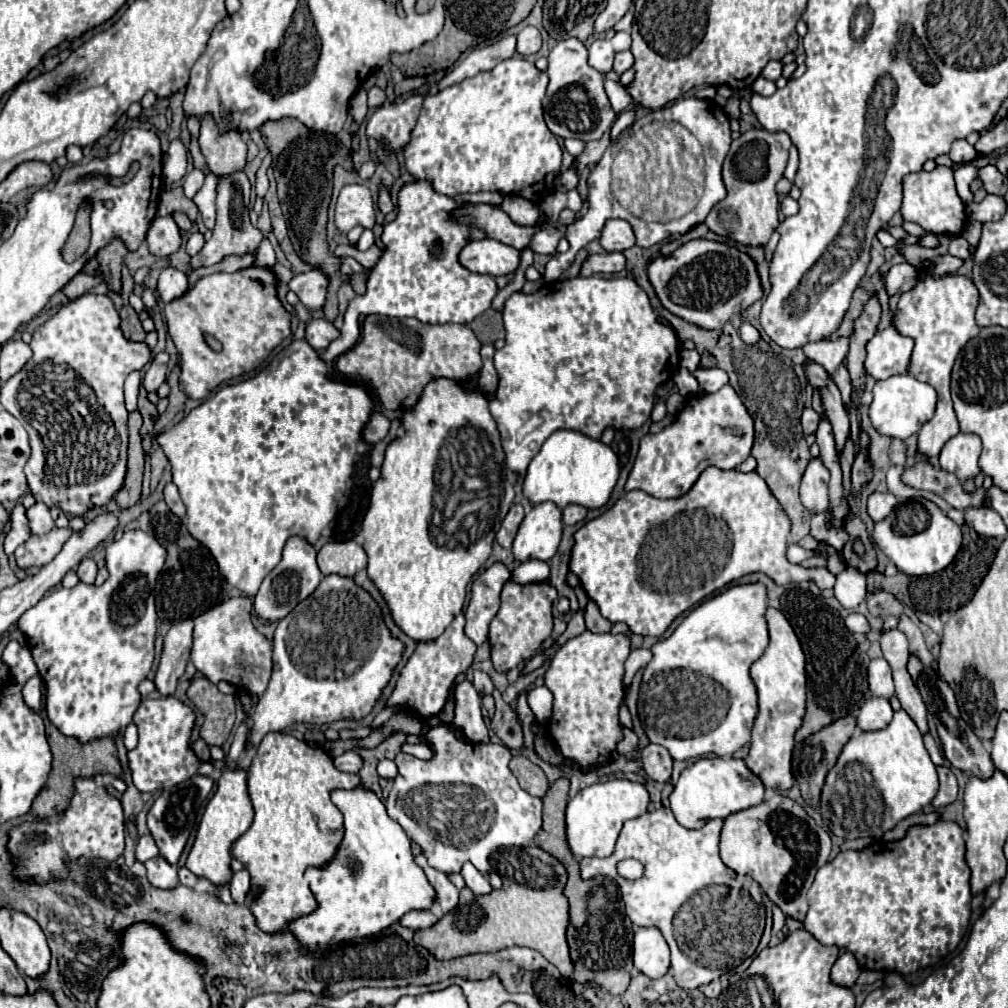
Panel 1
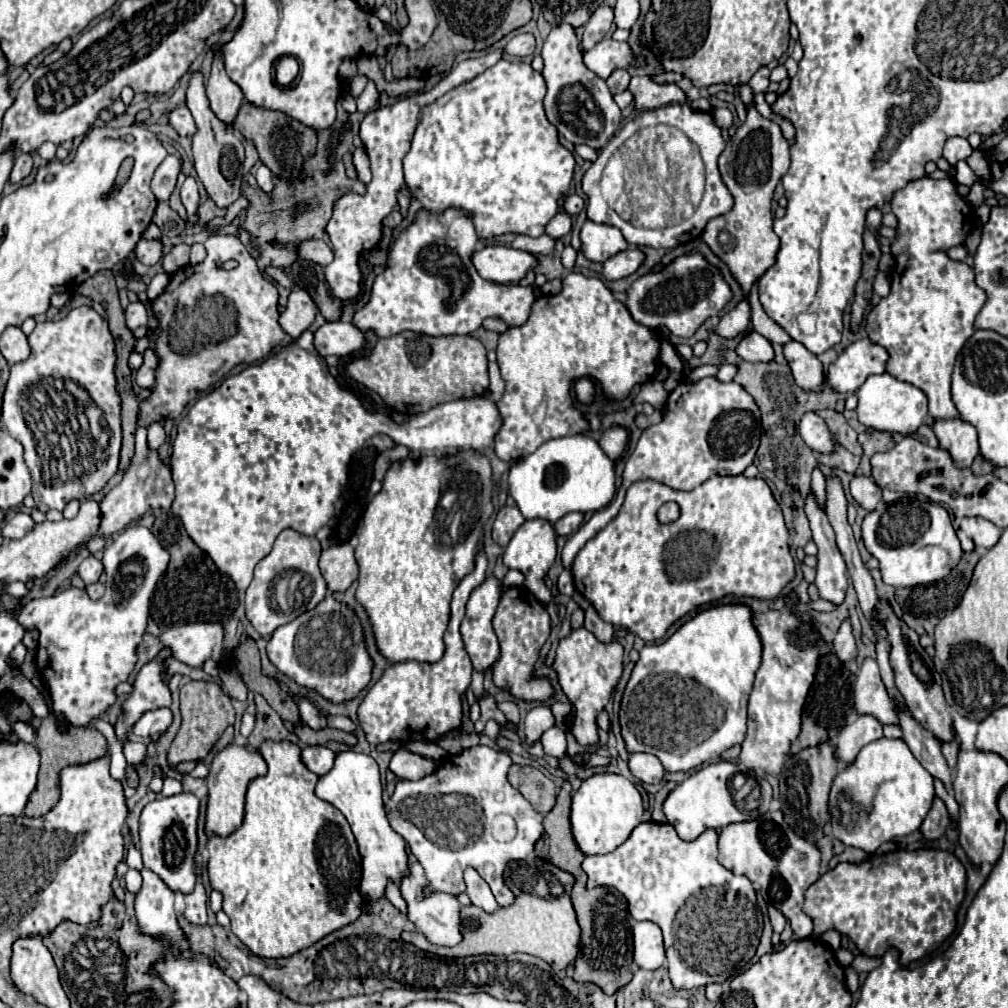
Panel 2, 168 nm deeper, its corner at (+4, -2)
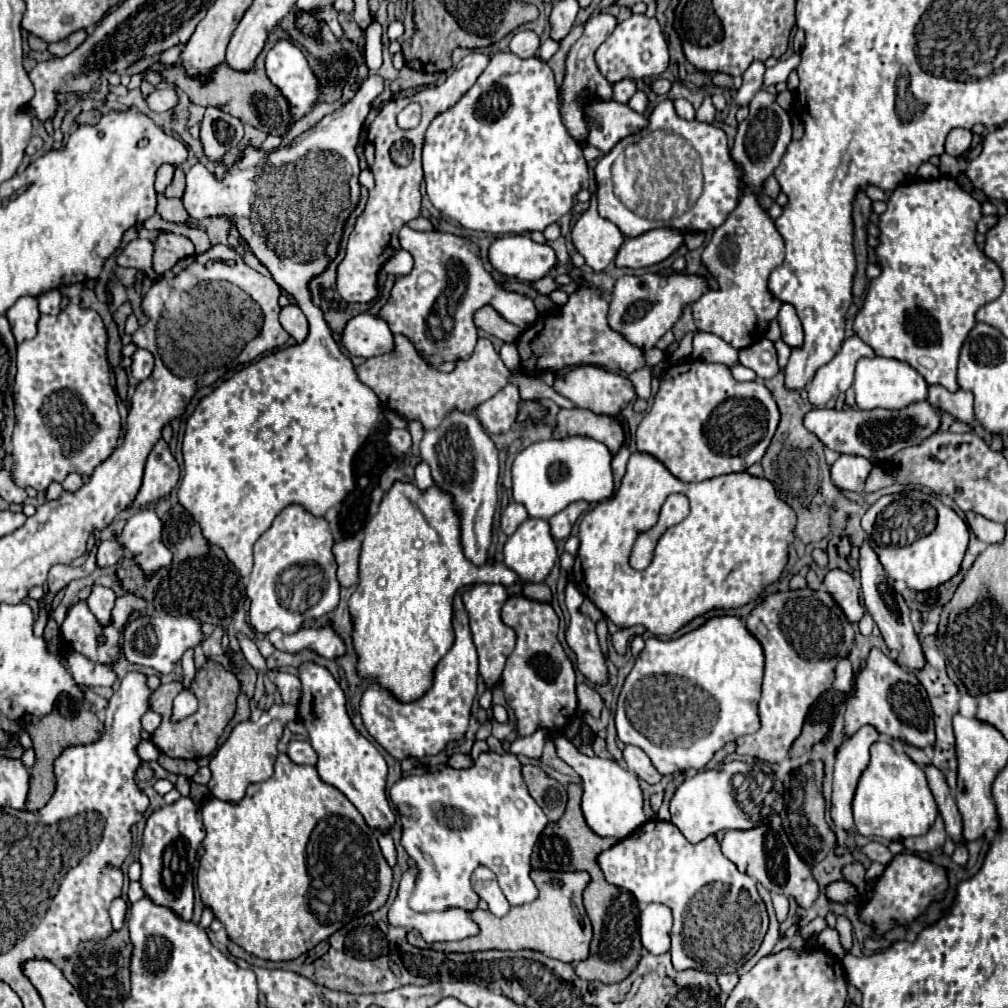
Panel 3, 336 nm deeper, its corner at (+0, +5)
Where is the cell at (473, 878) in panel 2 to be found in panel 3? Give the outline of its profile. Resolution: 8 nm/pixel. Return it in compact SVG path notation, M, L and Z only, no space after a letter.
M479 867L479 869L473 873L473 877L471 877L471 885L473 885L473 891L475 891L483 901L487 901L489 911L491 911L493 915L503 917L503 915L511 909L511 905L509 905L509 901L505 899L503 891L501 891L501 887L499 887L499 883L497 883L497 877L495 877L495 873L493 873L491 869Z

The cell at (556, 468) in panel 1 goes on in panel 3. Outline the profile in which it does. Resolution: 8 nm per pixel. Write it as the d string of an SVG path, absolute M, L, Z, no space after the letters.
M589 437L549 439L523 449L513 463L513 499L523 503L529 517L551 519L569 503L599 503L613 495L609 449Z

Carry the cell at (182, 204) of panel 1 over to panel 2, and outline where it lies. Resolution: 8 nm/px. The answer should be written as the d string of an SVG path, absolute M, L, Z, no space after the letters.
M185 176L179 178L177 188L175 188L175 192L171 194L171 198L169 198L169 204L171 204L171 208L175 208L175 212L177 212L183 220L187 220L187 212L185 212L185 208L183 208L183 204L181 204L181 198L179 198L179 190L181 190L181 182L183 182L183 178L185 178Z

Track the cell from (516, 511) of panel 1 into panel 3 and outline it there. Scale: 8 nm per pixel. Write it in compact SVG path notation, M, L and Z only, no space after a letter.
M509 503L507 509L501 513L501 529L505 535L513 535L515 529L527 519L527 509L523 509L523 505L519 503Z

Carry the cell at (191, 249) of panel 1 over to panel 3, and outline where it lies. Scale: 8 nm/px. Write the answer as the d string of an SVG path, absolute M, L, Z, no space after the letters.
M161 231L153 241L153 269L161 275L171 269L183 257L193 255L193 243L185 235L175 235L171 231Z

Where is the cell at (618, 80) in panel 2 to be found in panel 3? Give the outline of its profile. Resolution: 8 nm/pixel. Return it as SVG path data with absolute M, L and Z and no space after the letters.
M623 79L623 81L613 85L613 99L619 101L619 103L627 103L633 97L635 91L637 91L635 83L631 79Z

